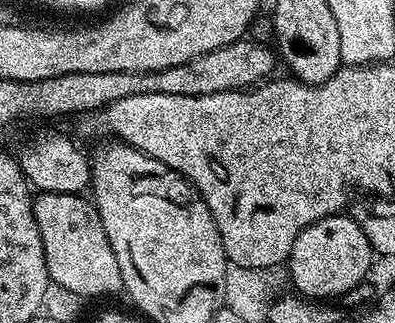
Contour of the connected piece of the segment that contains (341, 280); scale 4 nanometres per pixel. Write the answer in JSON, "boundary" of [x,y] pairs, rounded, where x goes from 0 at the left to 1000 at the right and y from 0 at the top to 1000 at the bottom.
{"boundary":[[[876,659],[838,663],[775,700],[742,743],[742,768],[722,814],[737,833],[737,867],[770,926],[858,929],[916,873],[932,870],[944,777],[924,718]]]}

